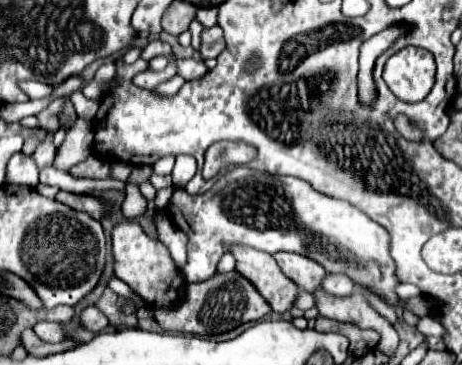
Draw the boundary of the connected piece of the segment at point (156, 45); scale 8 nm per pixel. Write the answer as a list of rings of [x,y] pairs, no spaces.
[[[154,38],[154,40],[150,40],[150,42],[144,46],[140,58],[142,58],[142,60],[152,60],[154,56],[168,56],[168,54],[170,54],[170,46],[168,46],[166,42]]]

